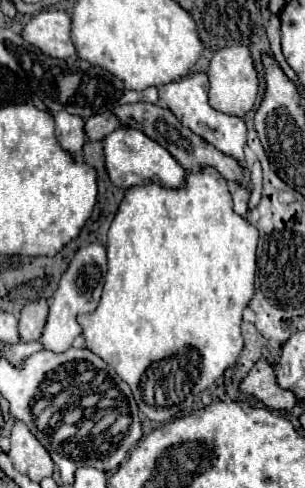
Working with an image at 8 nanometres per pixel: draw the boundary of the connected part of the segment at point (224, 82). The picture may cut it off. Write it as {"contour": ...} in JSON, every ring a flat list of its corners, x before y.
{"contour":[[231,45,225,49,219,49,209,65,209,105,213,105,213,109,229,113,229,115,237,115,243,117,247,111,253,109,255,99,257,99,257,91,259,91,259,79,257,79,257,71,251,59,251,51,247,45]]}

